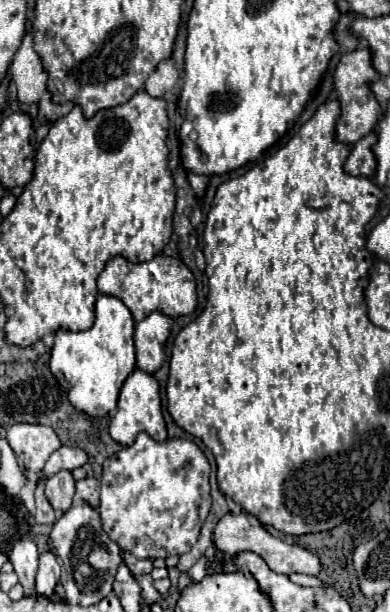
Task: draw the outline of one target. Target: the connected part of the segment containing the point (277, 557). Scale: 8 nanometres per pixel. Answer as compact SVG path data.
M224 514L218 524L214 526L214 548L226 556L234 556L238 552L254 552L258 554L268 566L270 570L278 572L278 574L294 574L294 572L304 572L310 576L316 576L320 572L320 560L316 560L316 556L312 556L312 552L296 546L296 544L286 544L284 540L272 536L270 532L266 532L266 528L262 524L258 524L256 520L252 520L248 514Z

